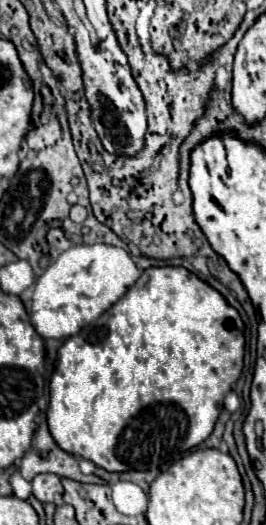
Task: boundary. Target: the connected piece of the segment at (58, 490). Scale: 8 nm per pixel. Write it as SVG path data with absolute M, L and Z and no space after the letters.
M38 474L32 480L32 488L34 488L34 496L46 504L46 502L58 502L62 496L62 484L60 478L56 474Z

